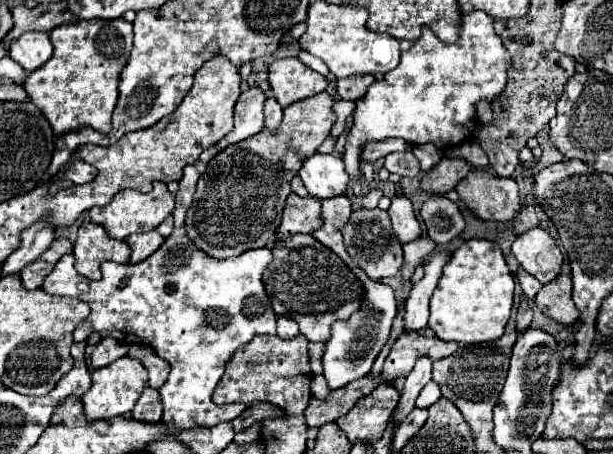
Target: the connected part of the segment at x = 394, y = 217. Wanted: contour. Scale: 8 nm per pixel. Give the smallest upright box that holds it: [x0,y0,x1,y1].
[388,196,420,244]

